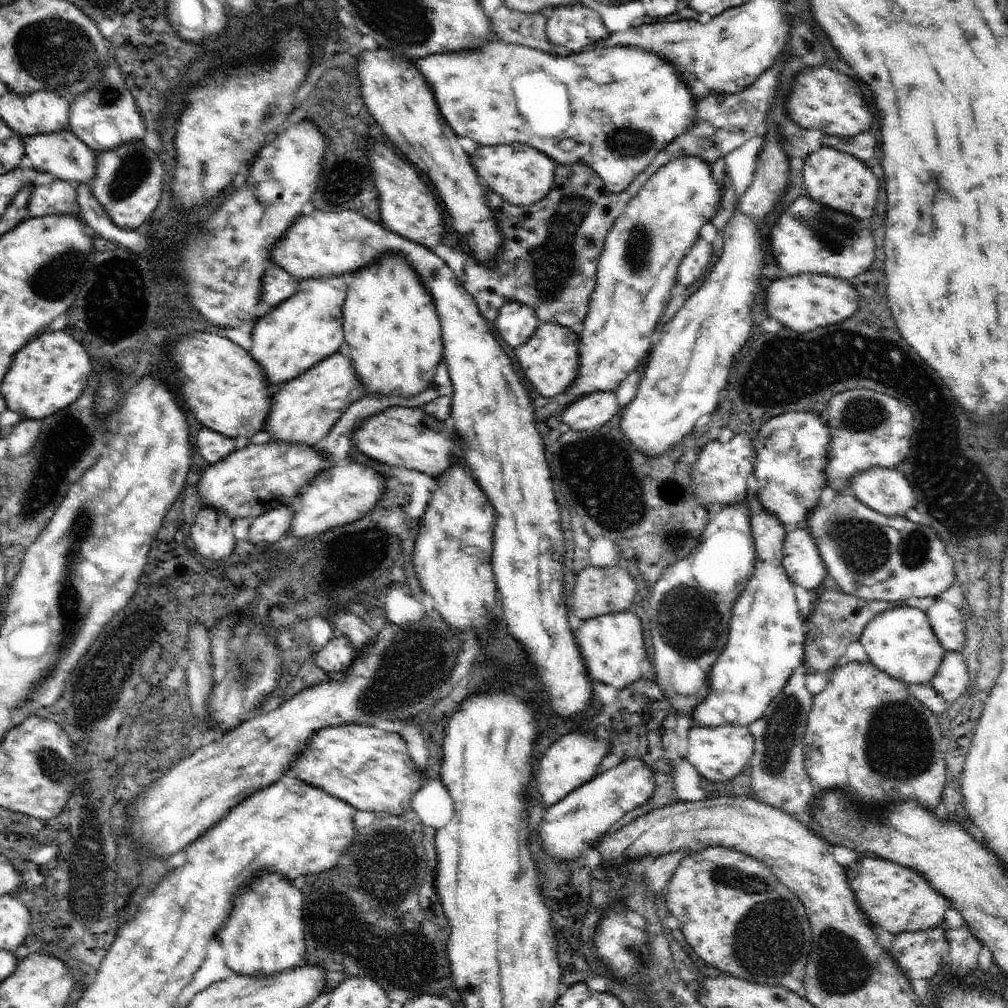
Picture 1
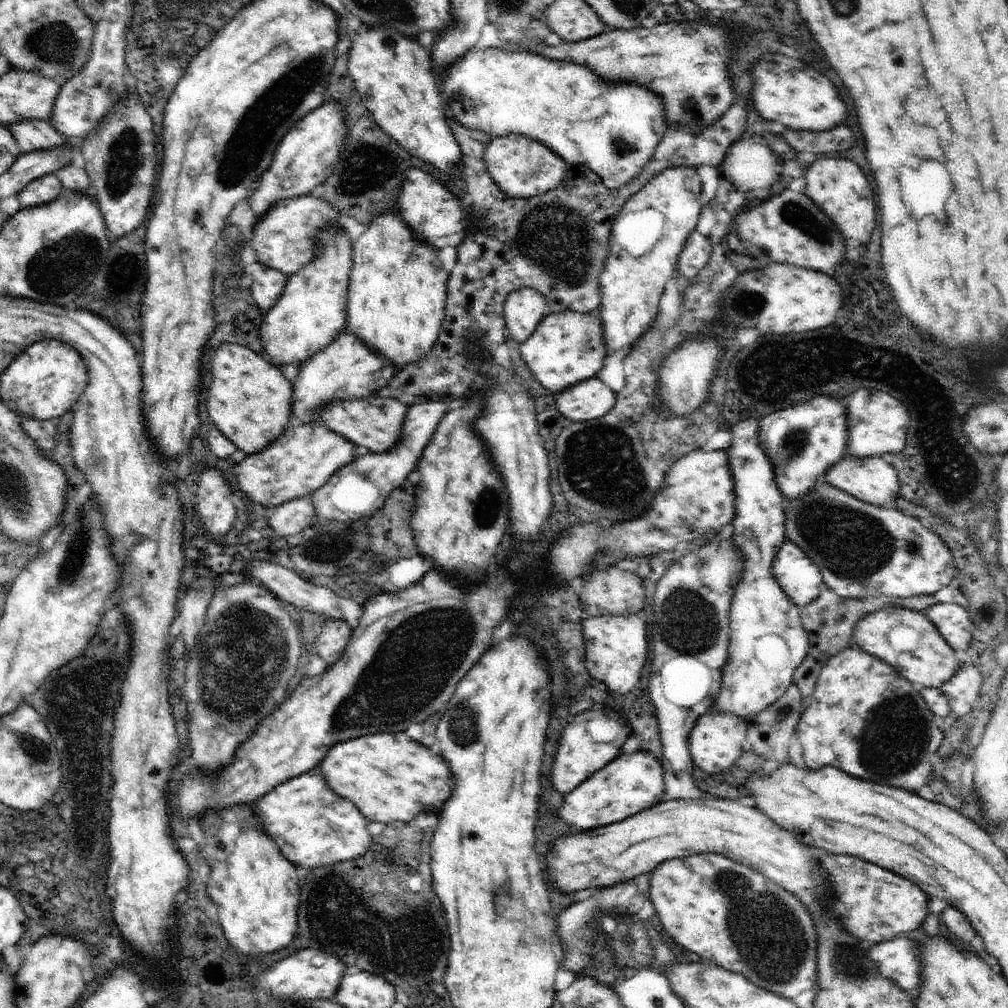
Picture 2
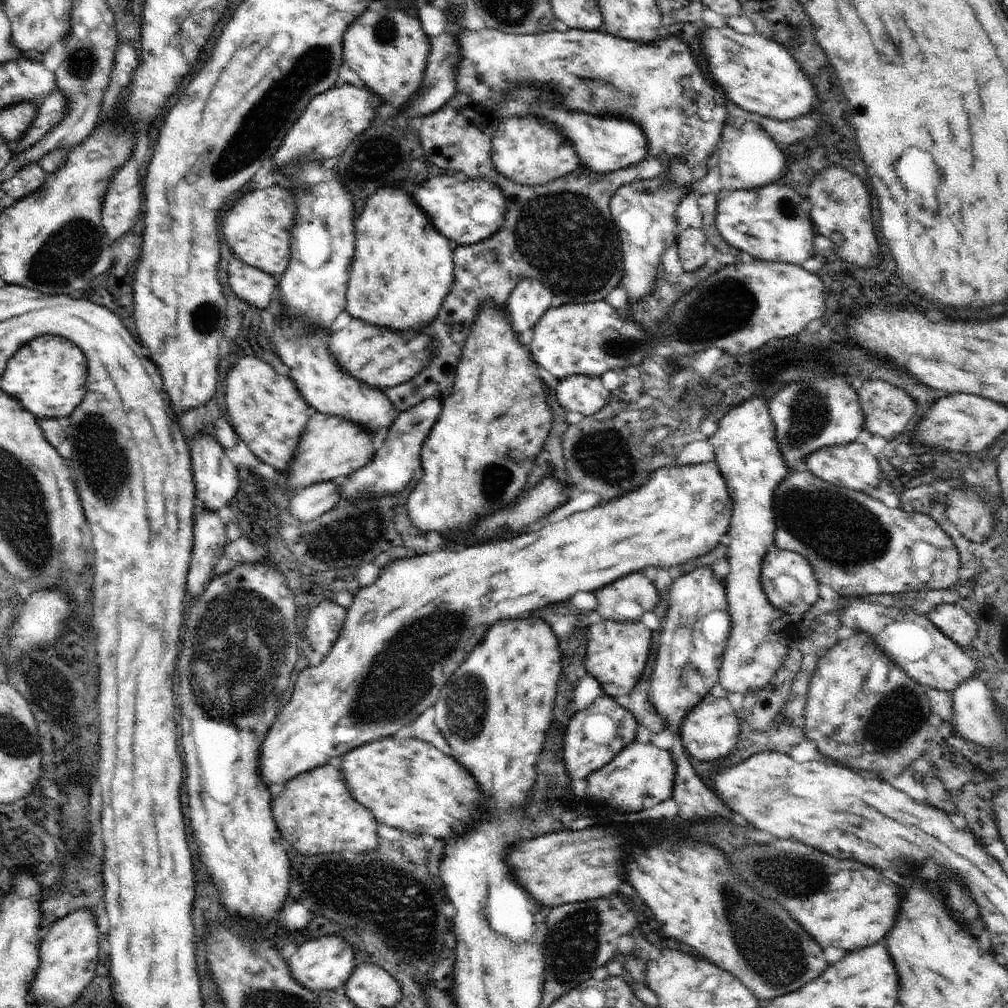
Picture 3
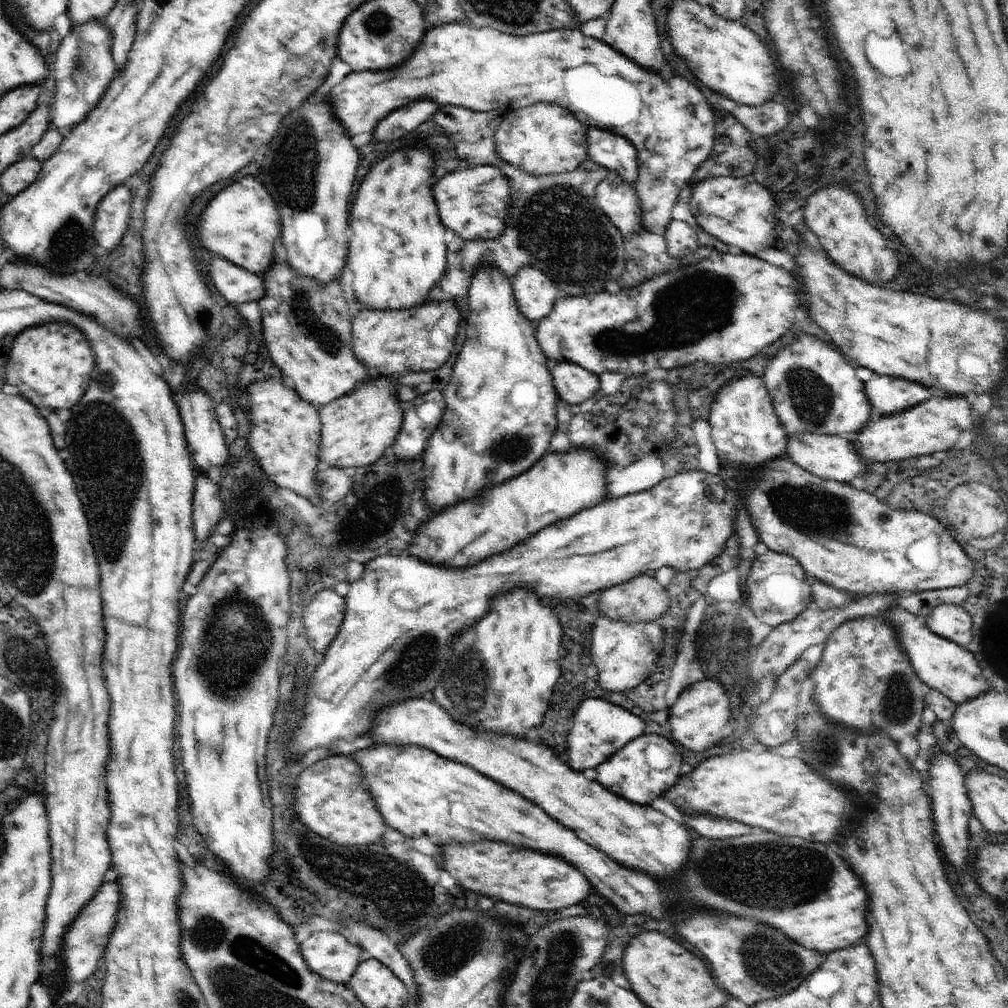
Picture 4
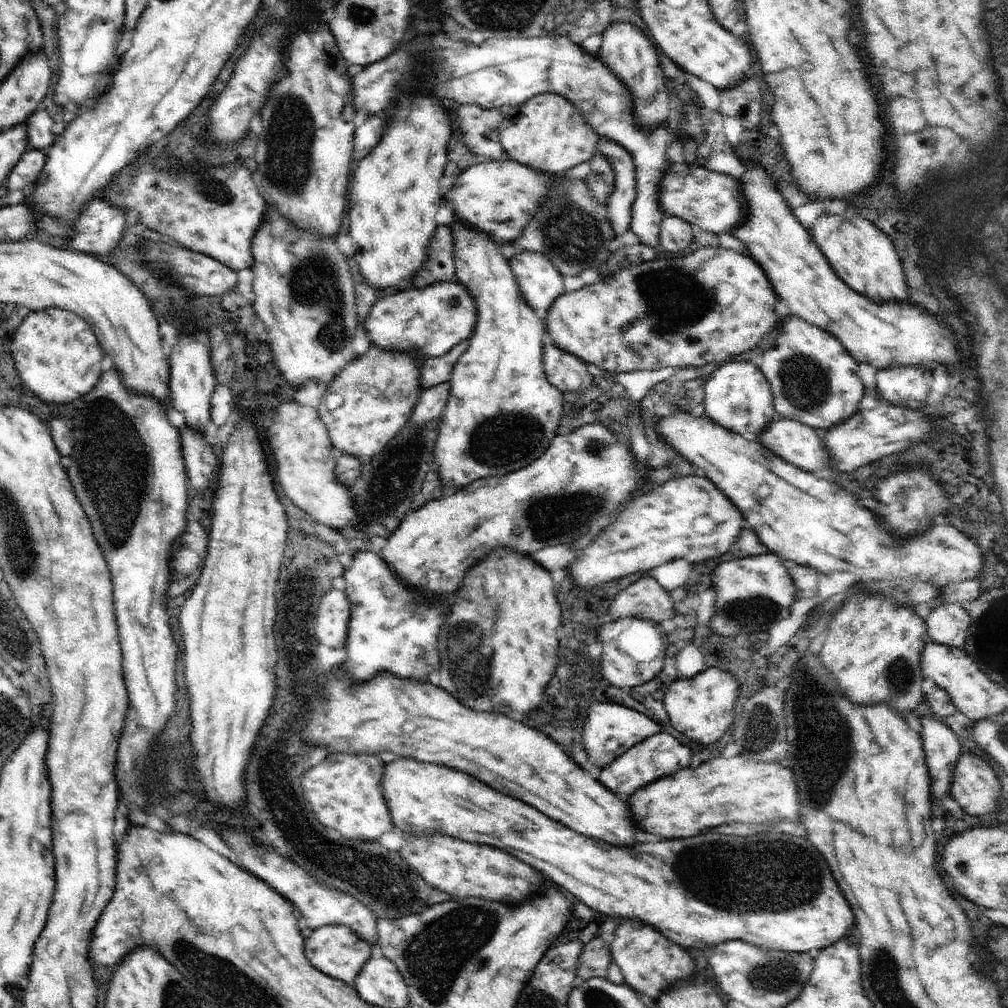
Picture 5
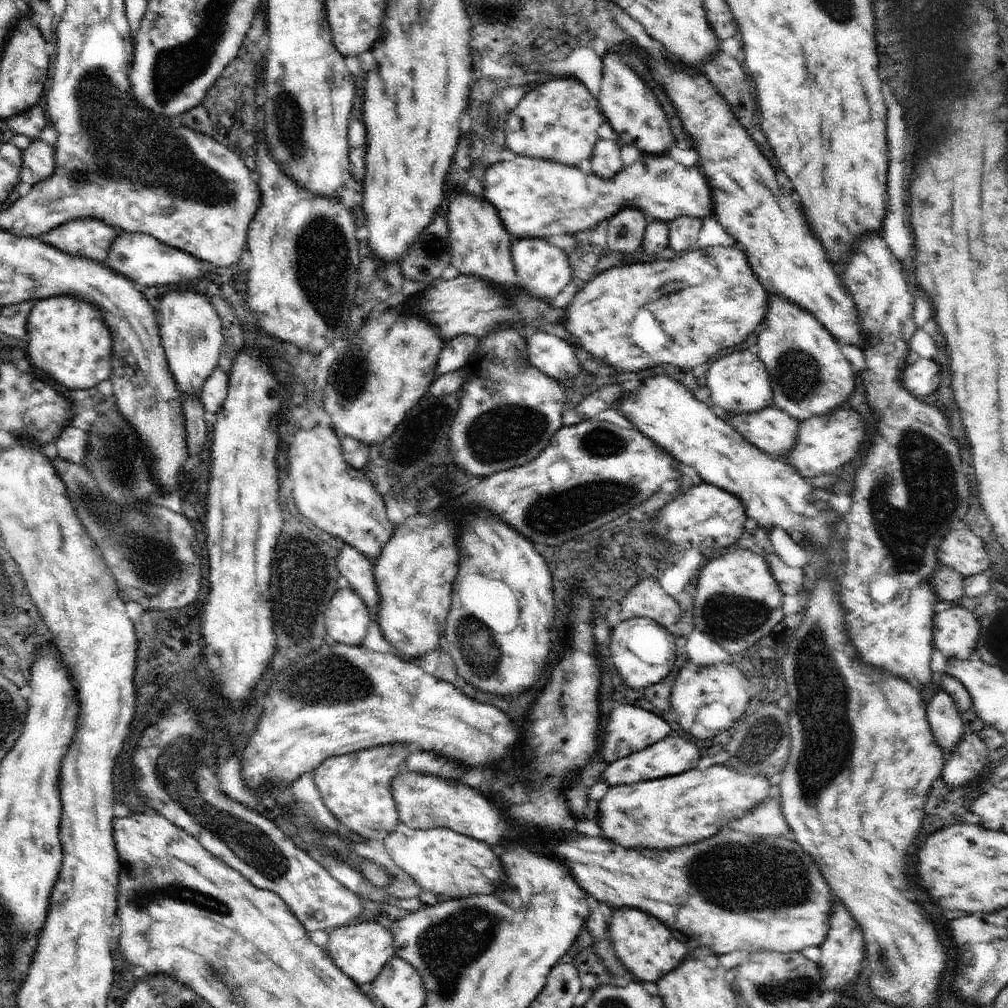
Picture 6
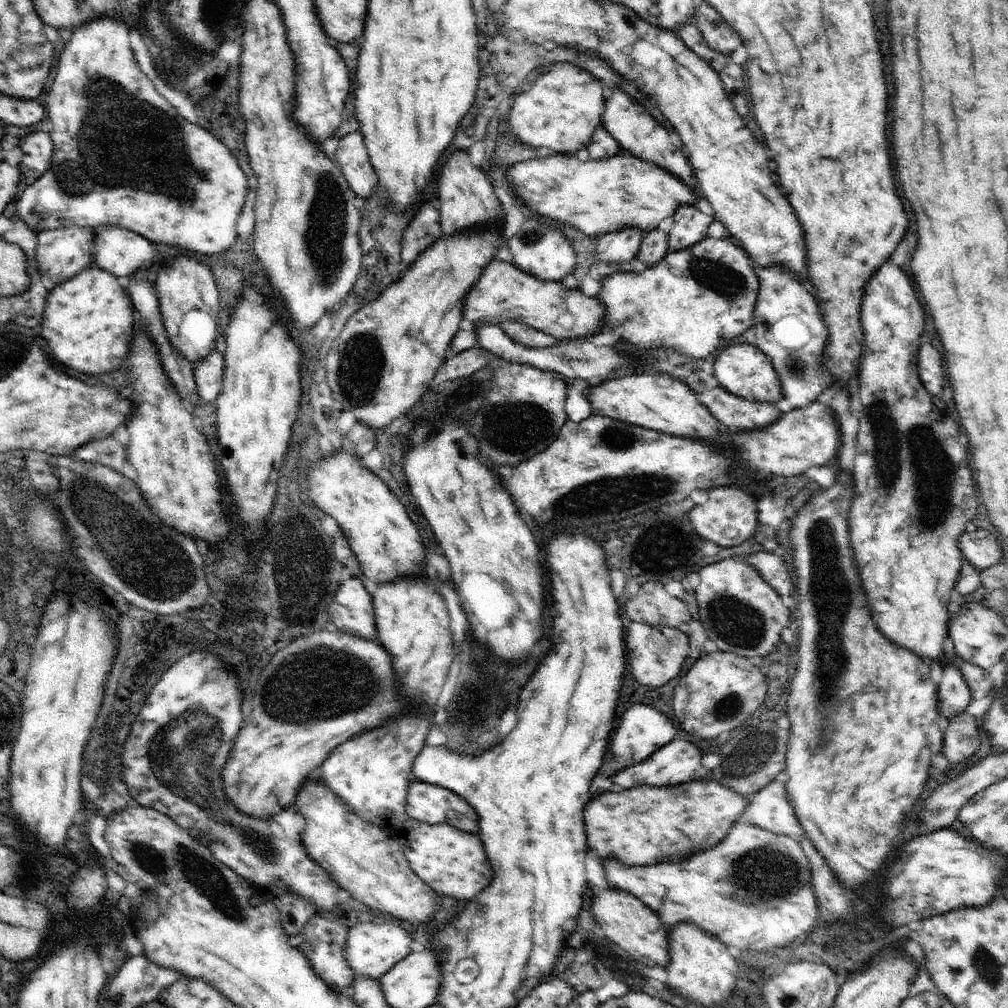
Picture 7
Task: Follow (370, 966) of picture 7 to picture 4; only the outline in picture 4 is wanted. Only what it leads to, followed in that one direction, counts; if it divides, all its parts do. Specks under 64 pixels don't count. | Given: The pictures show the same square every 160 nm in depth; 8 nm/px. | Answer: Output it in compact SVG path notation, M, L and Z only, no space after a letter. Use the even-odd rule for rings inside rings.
M333 931L313 932L300 948L306 964L316 974L345 986L361 963L363 951L360 945L351 944L344 935Z

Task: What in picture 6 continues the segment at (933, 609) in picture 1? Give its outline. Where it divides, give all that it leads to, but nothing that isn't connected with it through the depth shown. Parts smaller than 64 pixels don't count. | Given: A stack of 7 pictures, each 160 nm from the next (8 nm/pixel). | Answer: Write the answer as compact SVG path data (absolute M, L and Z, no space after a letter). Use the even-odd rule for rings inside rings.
M950 607L934 617L934 646L948 659L968 661L978 646L980 621L967 607Z

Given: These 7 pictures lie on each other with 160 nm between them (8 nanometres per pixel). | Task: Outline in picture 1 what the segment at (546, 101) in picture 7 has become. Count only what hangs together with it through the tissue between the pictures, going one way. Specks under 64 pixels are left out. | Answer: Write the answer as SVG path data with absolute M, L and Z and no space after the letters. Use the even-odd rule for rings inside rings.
M522 143L476 146L470 156L480 184L516 206L528 206L542 200L550 192L559 166L547 154Z

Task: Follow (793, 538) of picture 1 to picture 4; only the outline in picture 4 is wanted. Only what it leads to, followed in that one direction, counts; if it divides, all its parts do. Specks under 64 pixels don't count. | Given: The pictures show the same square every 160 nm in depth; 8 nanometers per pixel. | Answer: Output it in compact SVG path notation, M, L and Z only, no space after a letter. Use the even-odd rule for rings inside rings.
M766 551L758 555L750 567L745 582L745 603L760 622L777 627L782 623L794 620L813 600L810 578L799 562L790 555L774 551Z

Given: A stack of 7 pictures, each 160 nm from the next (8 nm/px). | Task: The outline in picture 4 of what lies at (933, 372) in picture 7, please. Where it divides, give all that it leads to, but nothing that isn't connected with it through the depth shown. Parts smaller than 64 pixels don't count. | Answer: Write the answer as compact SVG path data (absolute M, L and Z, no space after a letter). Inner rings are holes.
M874 374L864 388L872 405L870 419L907 411L930 398L930 390L926 386L906 378Z

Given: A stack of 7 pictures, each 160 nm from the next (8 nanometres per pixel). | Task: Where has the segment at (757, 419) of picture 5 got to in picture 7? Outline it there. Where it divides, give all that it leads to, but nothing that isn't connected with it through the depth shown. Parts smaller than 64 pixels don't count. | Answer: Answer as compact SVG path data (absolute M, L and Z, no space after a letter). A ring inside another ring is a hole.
M746 342L730 345L720 351L720 354L715 358L714 374L720 386L739 397L773 405L783 398L781 378L774 368L773 362L756 345Z

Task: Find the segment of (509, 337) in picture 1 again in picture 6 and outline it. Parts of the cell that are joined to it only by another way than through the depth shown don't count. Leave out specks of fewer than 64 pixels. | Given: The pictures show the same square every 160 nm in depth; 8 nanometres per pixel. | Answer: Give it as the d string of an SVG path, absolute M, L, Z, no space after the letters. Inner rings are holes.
M526 237L511 243L511 257L515 273L519 276L519 285L535 297L554 300L566 284L572 280L572 269L568 255L542 237Z

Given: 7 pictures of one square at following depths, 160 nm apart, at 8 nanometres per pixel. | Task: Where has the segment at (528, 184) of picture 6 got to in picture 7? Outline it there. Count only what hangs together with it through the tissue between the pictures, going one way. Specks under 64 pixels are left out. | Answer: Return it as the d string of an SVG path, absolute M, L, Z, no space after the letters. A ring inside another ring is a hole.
M545 152L540 158L512 166L510 182L516 188L516 192L512 195L520 204L530 206L542 217L574 226L587 235L617 233L626 227L640 229L646 234L658 228L658 224L671 216L678 206L684 203L694 205L700 198L692 188L685 185L681 179L672 176L666 169L627 153L615 154L605 159L580 161L576 156L566 155L559 158Z

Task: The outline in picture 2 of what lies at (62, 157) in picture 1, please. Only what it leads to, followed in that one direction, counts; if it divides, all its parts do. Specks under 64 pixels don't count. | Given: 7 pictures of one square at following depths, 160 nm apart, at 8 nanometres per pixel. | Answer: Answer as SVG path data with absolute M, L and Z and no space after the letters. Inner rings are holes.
M22 119L6 126L22 153L71 145L47 120Z

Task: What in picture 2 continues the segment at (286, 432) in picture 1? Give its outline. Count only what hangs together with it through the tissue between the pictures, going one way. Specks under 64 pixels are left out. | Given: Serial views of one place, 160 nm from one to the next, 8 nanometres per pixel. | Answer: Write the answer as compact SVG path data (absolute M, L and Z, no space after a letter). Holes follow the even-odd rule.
M344 330L338 334L326 348L318 351L303 364L303 368L293 384L293 415L294 418L307 423L312 421L310 414L317 417L317 412L332 401L364 398L378 393L392 382L398 374L399 366L384 356L370 350L358 336Z

